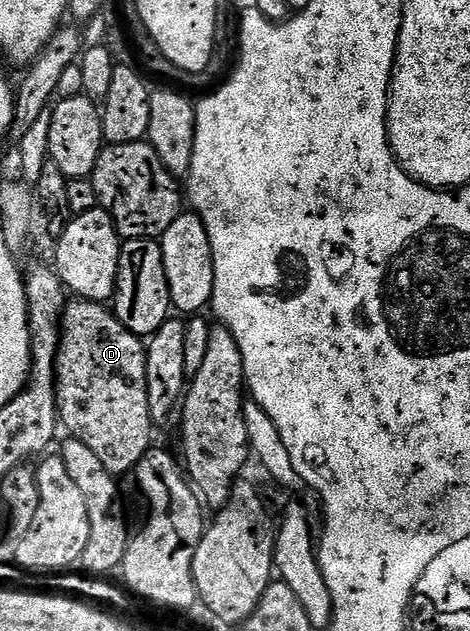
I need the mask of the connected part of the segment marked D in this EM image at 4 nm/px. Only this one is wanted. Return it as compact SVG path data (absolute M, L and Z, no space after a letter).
M73 298L66 303L65 311L61 318L61 349L57 352L57 415L66 433L72 439L84 442L99 457L99 462L103 462L103 466L113 477L121 478L121 476L128 477L143 458L143 454L147 454L149 449L154 447L153 429L155 429L155 423L151 416L151 409L148 406L148 354L146 341L131 330L127 330L127 326L119 323L116 315L110 309L108 312L105 308L108 307L96 300Z

